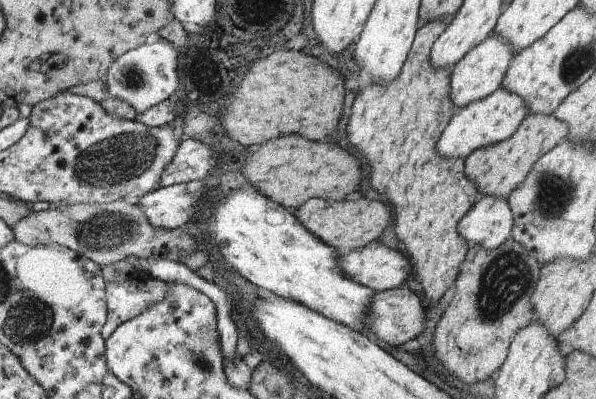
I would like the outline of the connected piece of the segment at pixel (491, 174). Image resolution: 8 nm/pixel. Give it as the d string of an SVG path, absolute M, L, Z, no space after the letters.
M529 114L522 122L517 133L506 141L496 142L492 146L478 149L466 161L466 174L478 182L479 190L484 194L506 199L519 186L526 182L534 165L569 136L569 126L553 114Z

